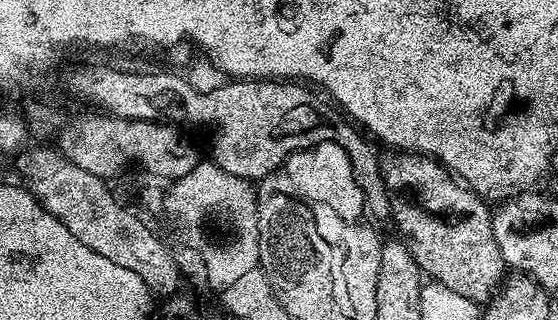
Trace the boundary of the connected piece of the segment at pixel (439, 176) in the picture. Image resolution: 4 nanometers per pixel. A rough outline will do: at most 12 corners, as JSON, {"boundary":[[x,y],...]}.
{"boundary":[[393,152],[390,213],[422,273],[486,303],[505,276],[488,203]]}

